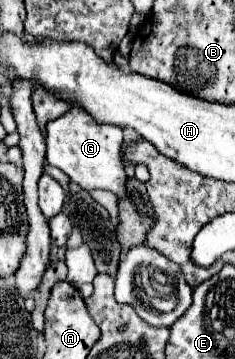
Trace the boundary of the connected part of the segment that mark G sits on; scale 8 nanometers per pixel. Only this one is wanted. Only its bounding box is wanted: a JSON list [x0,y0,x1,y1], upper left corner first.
[47,106,125,200]

